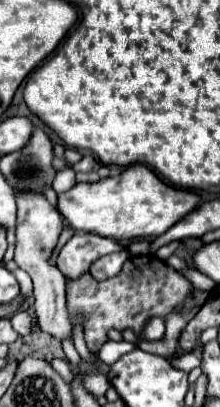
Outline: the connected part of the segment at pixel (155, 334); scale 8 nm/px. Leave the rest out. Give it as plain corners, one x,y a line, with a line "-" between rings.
160,317
150,319
150,325
146,327
146,337
148,337
148,339
152,339
152,341
160,341
160,339
164,337
164,333
166,333
164,319
160,319

